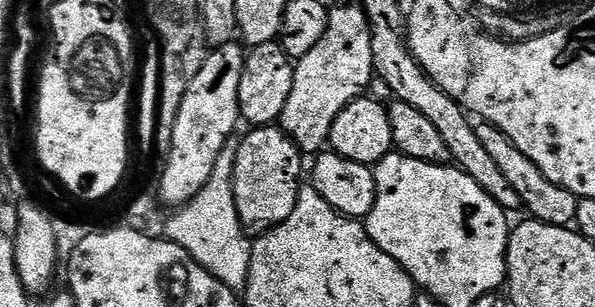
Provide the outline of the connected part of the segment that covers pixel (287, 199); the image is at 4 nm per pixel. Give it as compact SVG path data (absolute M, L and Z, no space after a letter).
M278 125L257 126L246 132L247 135L242 135L235 161L235 200L239 204L239 217L244 227L251 232L266 232L293 216L304 181L305 154Z

